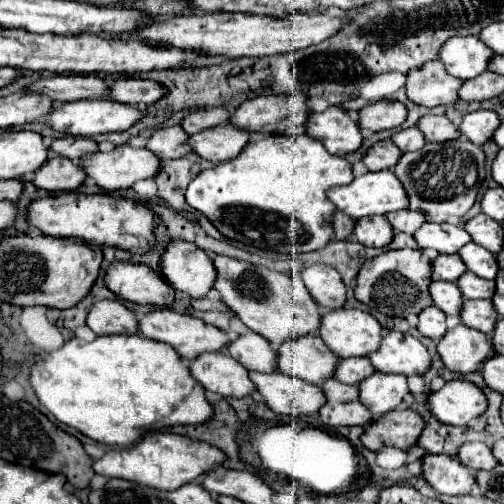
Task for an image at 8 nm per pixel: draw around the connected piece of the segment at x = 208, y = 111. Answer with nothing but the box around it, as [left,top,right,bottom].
[181,108,229,134]

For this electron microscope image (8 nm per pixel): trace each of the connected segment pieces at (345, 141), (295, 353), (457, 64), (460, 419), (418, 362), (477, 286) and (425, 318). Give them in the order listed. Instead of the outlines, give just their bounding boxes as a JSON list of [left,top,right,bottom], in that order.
[[307,106,363,154],[277,334,339,386],[439,36,493,80],[427,378,487,426],[367,330,431,376],[455,272,495,298],[417,306,447,342]]

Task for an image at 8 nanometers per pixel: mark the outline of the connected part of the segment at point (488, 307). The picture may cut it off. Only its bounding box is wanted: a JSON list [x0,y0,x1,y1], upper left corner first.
[459,300,499,334]

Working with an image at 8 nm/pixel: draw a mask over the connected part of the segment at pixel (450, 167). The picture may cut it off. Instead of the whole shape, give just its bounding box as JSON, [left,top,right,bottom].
[393,138,485,222]

